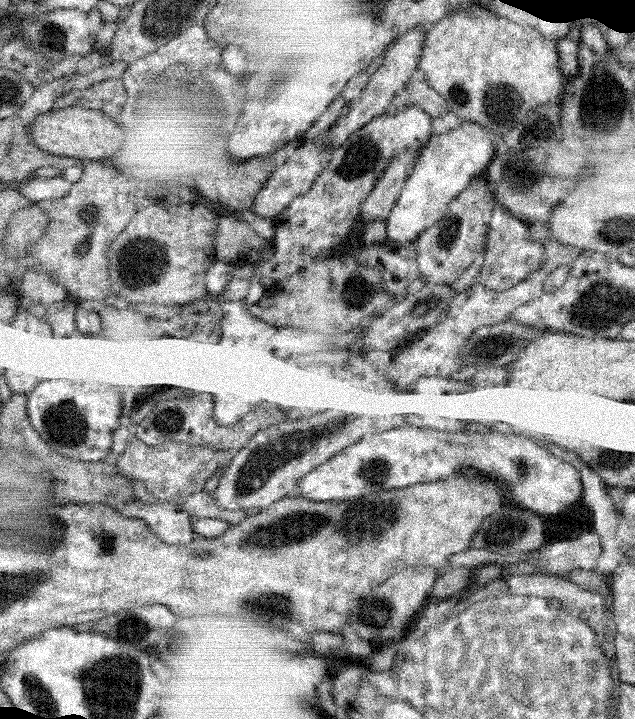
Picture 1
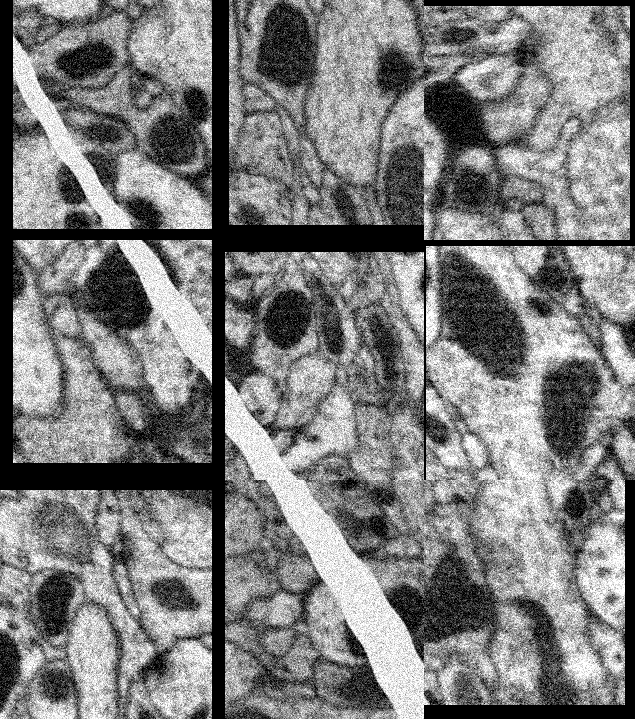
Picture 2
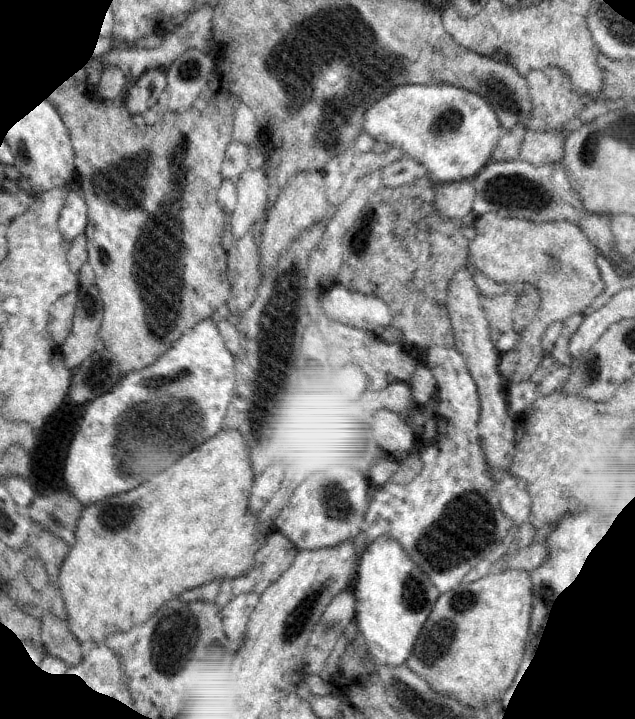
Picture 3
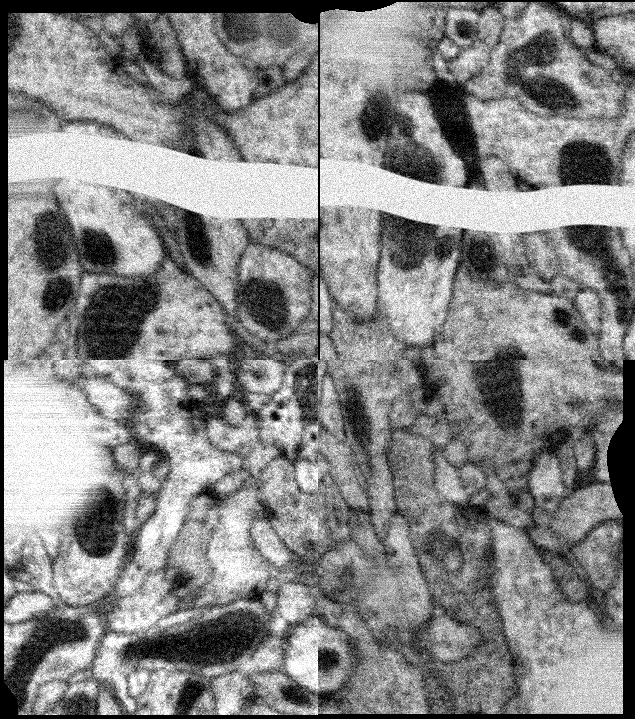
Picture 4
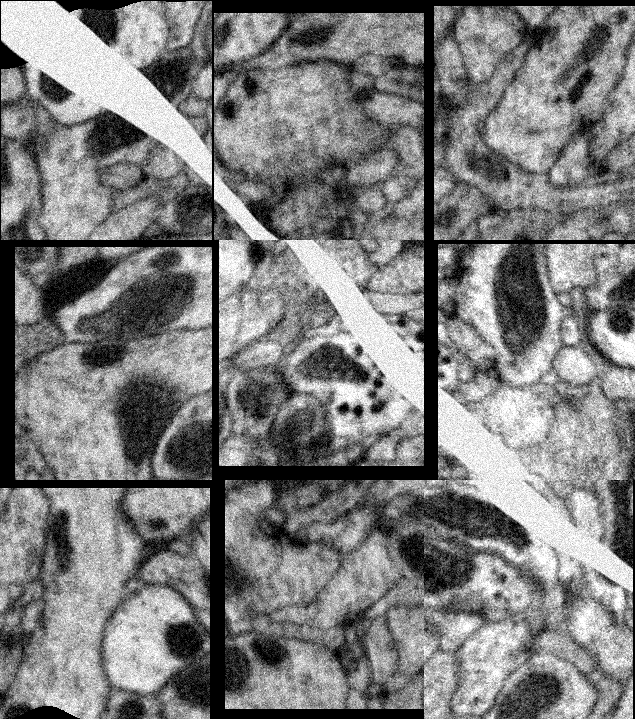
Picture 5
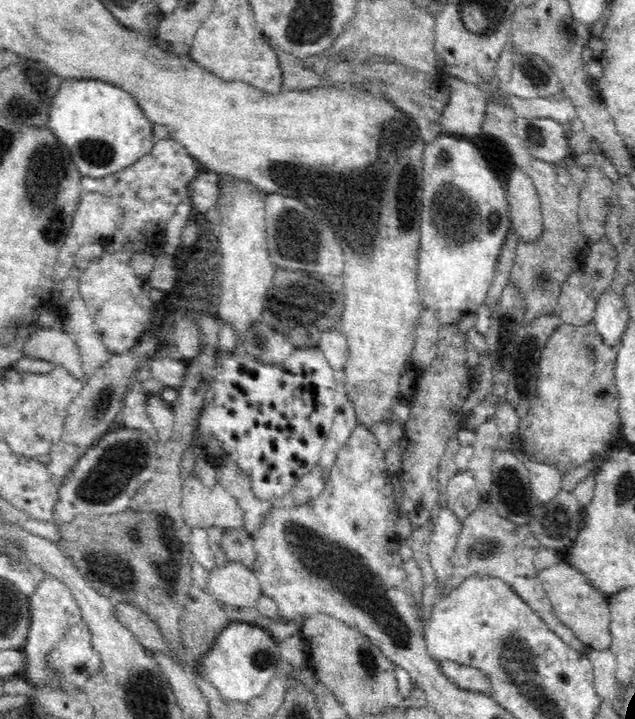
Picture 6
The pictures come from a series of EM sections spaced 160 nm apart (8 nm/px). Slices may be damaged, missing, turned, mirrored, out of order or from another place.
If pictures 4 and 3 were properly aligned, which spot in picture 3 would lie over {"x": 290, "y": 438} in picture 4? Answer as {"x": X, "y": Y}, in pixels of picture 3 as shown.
{"x": 382, "y": 347}

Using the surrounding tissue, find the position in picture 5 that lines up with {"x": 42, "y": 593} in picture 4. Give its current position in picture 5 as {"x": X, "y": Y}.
{"x": 532, "y": 626}

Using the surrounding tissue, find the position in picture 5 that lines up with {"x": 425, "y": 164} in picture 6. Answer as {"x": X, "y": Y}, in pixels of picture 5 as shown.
{"x": 94, "y": 344}

